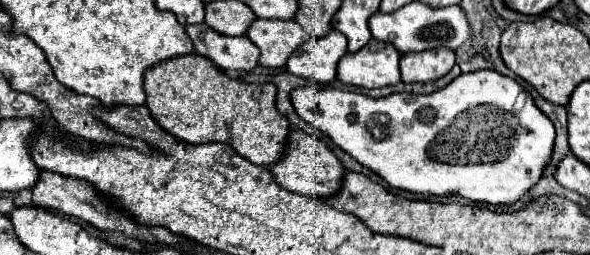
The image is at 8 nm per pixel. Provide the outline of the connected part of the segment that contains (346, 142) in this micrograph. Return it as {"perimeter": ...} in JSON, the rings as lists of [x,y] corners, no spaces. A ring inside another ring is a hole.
{"perimeter":[[[492,70],[460,74],[432,94],[408,96],[406,92],[398,92],[386,98],[370,98],[358,92],[312,84],[294,88],[290,100],[306,122],[328,134],[336,146],[374,170],[390,186],[412,194],[460,196],[492,206],[512,206],[534,186],[534,182],[538,182],[550,160],[556,138],[554,124],[536,108],[530,94],[526,94],[512,78]],[[478,162],[492,162],[496,170],[462,170],[462,164]]]}

